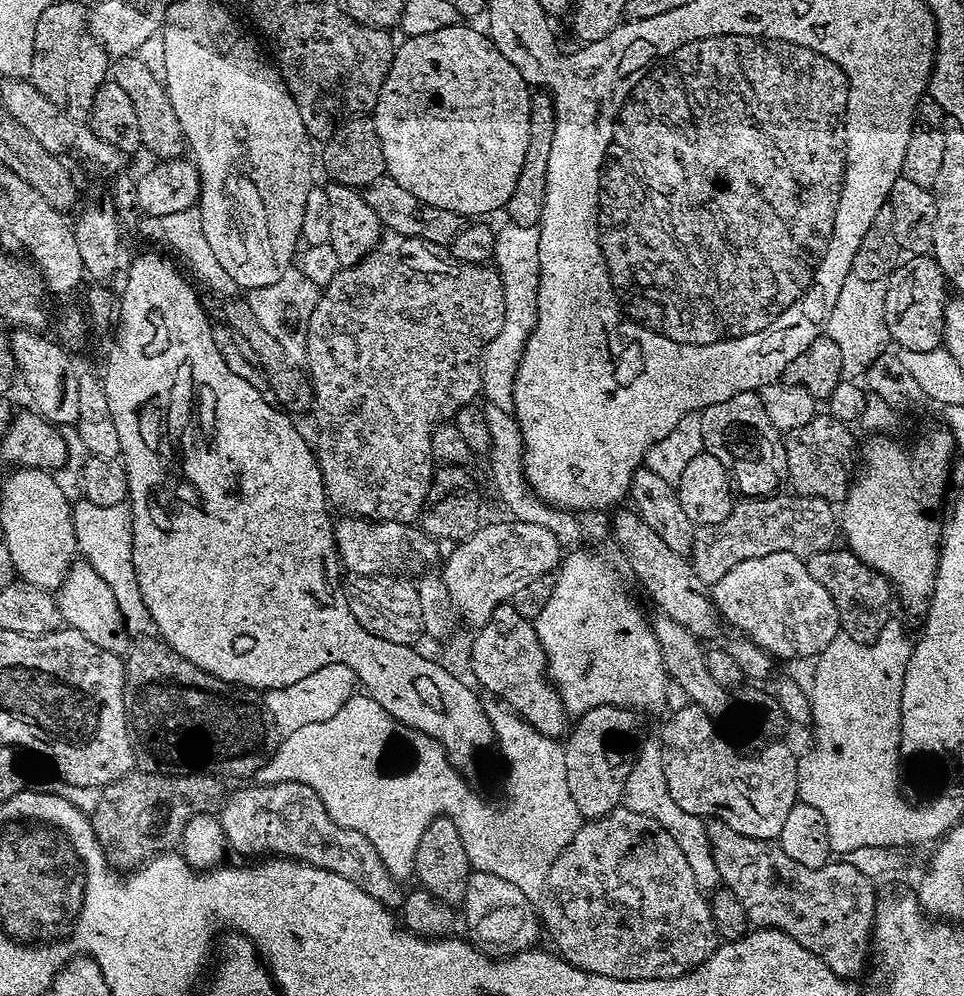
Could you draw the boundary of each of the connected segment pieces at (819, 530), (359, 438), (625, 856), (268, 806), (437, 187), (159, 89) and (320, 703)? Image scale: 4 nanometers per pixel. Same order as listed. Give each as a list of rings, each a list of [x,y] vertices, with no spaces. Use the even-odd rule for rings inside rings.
[[[780,495],[737,499],[722,522],[701,524],[693,531],[690,563],[693,577],[701,585],[717,584],[722,574],[750,558],[762,558],[771,552],[789,552],[807,558],[837,543],[838,512],[829,501],[817,496]]]
[[[395,234],[385,235],[373,252],[366,258],[362,258],[362,262],[349,268],[341,268],[334,274],[333,280],[319,293],[319,300],[310,316],[305,344],[306,368],[312,382],[316,428],[320,431],[320,437],[314,440],[314,451],[324,479],[324,491],[327,499],[335,507],[337,504],[344,514],[351,514],[364,522],[408,526],[413,523],[411,520],[416,515],[416,519],[421,515],[428,499],[428,488],[432,485],[434,473],[432,433],[437,425],[451,421],[459,408],[473,403],[481,395],[480,358],[484,354],[484,348],[498,334],[498,330],[502,330],[506,304],[502,294],[502,278],[495,267],[488,264],[461,264],[448,258],[443,260],[432,252],[435,251],[423,240]]]
[[[626,807],[615,808],[606,816],[598,820],[589,820],[581,823],[573,831],[572,841],[554,858],[554,866],[550,866],[550,874],[546,874],[544,883],[544,895],[538,900],[538,915],[543,931],[552,935],[556,943],[555,951],[567,963],[583,972],[593,972],[606,978],[618,978],[619,980],[665,980],[666,978],[678,978],[685,976],[687,972],[697,968],[718,947],[716,927],[712,921],[712,906],[709,897],[701,892],[700,887],[694,882],[694,870],[690,870],[690,862],[686,862],[686,854],[674,842],[674,838],[661,824],[654,822],[646,814],[638,814]]]
[[[294,780],[253,784],[253,788],[229,791],[218,812],[220,826],[231,851],[233,848],[244,856],[287,858],[313,864],[316,868],[342,874],[342,878],[350,878],[350,882],[366,890],[370,898],[380,901],[389,910],[403,905],[405,893],[400,892],[401,885],[395,876],[390,875],[372,843],[358,834],[358,830],[335,824],[313,788]]]
[[[459,24],[442,30],[434,30],[430,34],[407,37],[403,41],[405,44],[401,48],[399,45],[395,49],[392,65],[386,74],[386,82],[378,94],[378,102],[374,109],[374,119],[378,138],[382,142],[382,154],[387,175],[396,180],[398,186],[406,186],[406,190],[410,190],[410,194],[414,194],[414,198],[422,198],[422,202],[426,202],[430,206],[442,206],[442,210],[452,210],[452,200],[456,200],[456,204],[460,204],[460,200],[464,200],[464,204],[468,204],[468,200],[480,200],[480,204],[484,204],[484,208],[460,208],[456,213],[461,218],[484,218],[489,213],[494,214],[499,208],[501,211],[507,205],[510,194],[514,194],[514,182],[518,182],[518,174],[522,170],[522,158],[524,157],[524,144],[512,144],[512,140],[524,140],[525,136],[530,134],[532,97],[526,92],[524,96],[526,85],[522,74],[518,74],[518,70],[514,70],[514,66],[510,66],[510,62],[506,62],[506,58],[497,48],[492,51],[492,64],[488,64],[488,68],[484,68],[484,64],[472,64],[472,68],[468,68],[468,36],[473,36],[476,31],[475,27]],[[452,84],[468,84],[468,128],[456,128],[456,156],[452,156],[452,152],[448,152],[448,148],[452,148],[452,140],[448,140],[448,108],[452,108],[452,96],[448,96],[448,88],[452,88]]]
[[[134,54],[121,56],[111,65],[111,83],[122,86],[126,94],[130,94],[130,102],[134,102],[134,111],[138,118],[138,134],[143,151],[156,156],[157,161],[165,162],[183,157],[186,152],[184,131],[178,122],[178,114],[174,114],[174,106],[170,106],[168,90],[159,76],[150,74],[146,64]]]
[[[331,664],[314,670],[307,678],[294,682],[294,686],[269,688],[263,693],[264,709],[272,718],[272,723],[280,734],[302,730],[302,726],[311,726],[314,722],[326,722],[346,706],[346,702],[357,691],[358,681],[350,666]]]

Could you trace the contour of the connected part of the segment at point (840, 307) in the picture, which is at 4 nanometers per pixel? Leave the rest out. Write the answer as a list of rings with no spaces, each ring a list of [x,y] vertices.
[[[851,275],[838,293],[838,302],[834,302],[826,334],[842,354],[845,377],[863,377],[867,368],[889,347],[890,337],[884,317],[884,290],[885,285],[879,280],[863,280]]]

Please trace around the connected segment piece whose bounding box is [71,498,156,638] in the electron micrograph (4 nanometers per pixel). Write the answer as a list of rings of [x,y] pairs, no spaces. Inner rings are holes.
[[[80,498],[71,505],[73,530],[76,531],[79,555],[114,590],[114,598],[124,616],[124,627],[139,638],[156,632],[156,623],[140,593],[136,571],[132,565],[132,509],[127,503],[118,506],[94,506]]]

